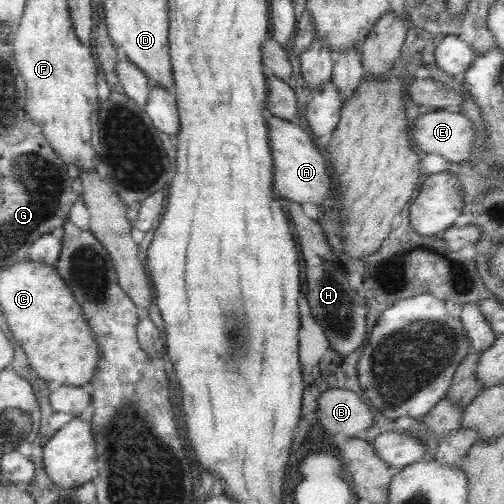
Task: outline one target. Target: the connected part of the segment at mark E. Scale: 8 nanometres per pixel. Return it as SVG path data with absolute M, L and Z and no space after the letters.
M459 112L421 113L410 129L410 141L417 152L436 154L447 162L467 160L474 140L470 120Z

